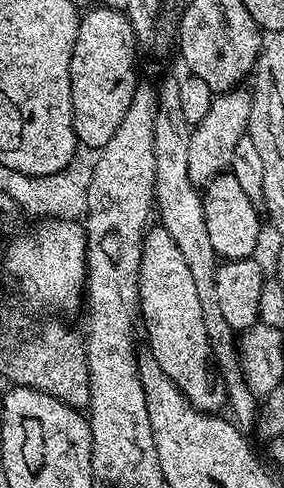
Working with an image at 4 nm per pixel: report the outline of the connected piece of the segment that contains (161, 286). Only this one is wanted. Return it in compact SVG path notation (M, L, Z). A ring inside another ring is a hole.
M159 224L150 225L145 231L145 243L141 246L139 264L139 296L141 297L139 318L143 323L143 330L145 326L146 336L149 337L148 353L155 356L159 368L167 372L169 379L196 410L220 411L220 406L222 409L226 401L225 386L220 380L218 371L211 365L209 337L207 328L203 324L203 308L199 304L199 292L192 283L191 272L188 271L179 248L175 248L175 242Z

